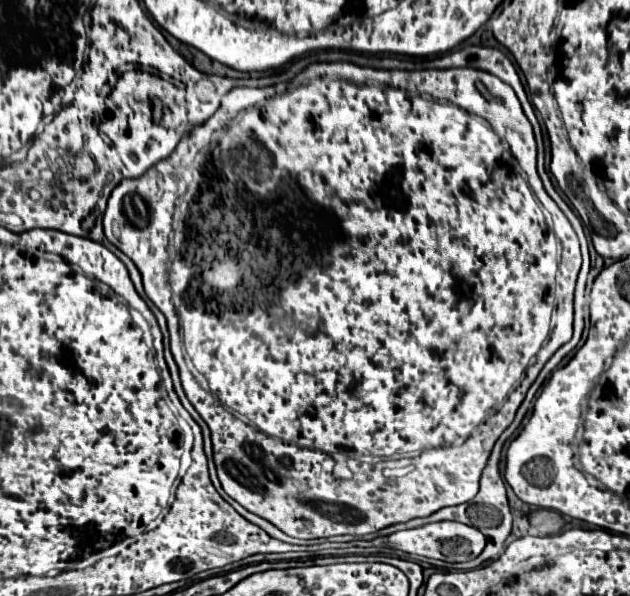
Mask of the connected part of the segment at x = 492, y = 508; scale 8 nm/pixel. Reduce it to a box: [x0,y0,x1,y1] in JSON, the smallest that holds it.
[420,427,512,570]

